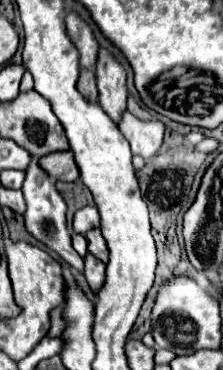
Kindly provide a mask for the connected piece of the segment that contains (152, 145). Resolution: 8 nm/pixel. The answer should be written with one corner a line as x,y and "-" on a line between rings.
128,111
124,113
118,129
122,135
128,139
132,153
140,155
144,161
154,157
158,149
162,147
162,135
164,135
164,125
156,119
152,121
140,121

